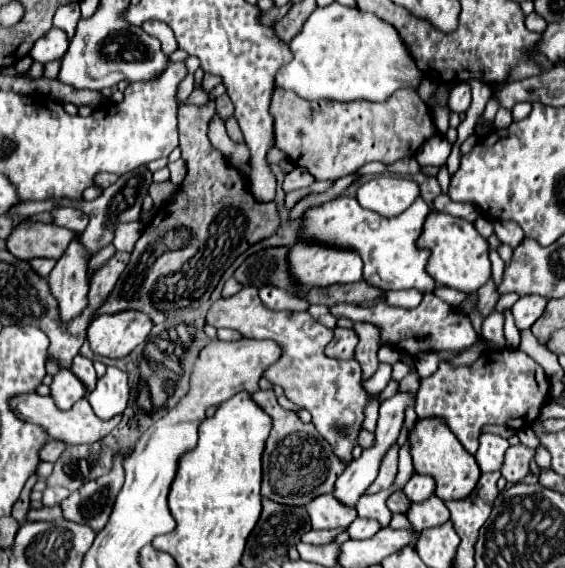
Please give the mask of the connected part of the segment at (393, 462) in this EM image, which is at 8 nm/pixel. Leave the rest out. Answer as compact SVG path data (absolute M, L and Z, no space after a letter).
M397 446L391 448L391 452L387 452L387 456L384 456L381 466L379 468L379 476L377 480L367 488L367 494L375 494L379 490L385 490L393 484L395 480L395 474L397 474Z

